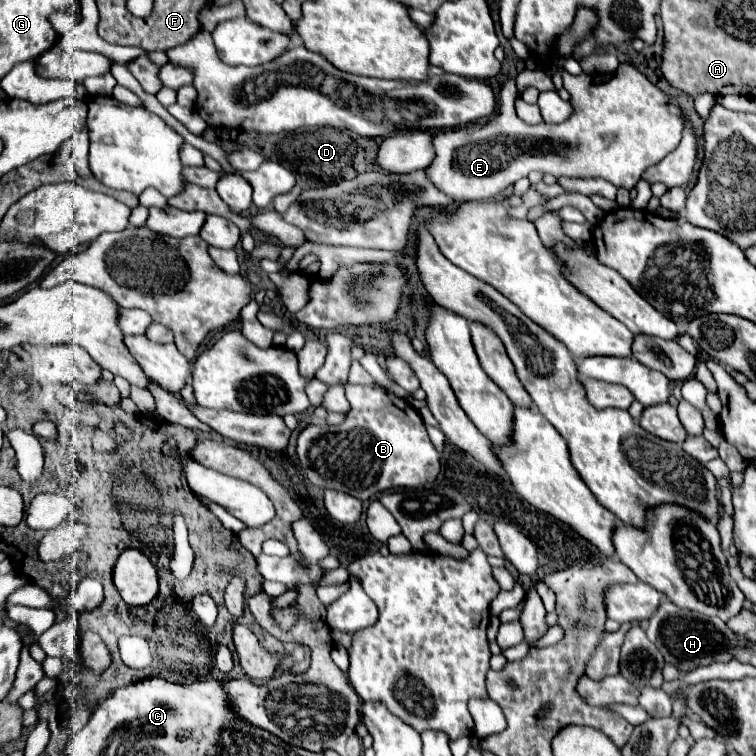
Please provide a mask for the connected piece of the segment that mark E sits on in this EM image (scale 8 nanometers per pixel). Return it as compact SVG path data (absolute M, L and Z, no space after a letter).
M620 64L620 68L614 74L608 76L572 76L566 70L562 70L564 88L570 92L570 102L574 104L574 114L562 122L562 124L538 124L528 126L524 124L514 110L512 96L504 94L504 88L514 88L514 80L506 80L500 96L498 96L498 114L494 120L478 122L468 128L458 130L446 130L438 132L432 138L434 146L434 160L426 168L428 180L446 196L450 196L454 202L466 202L466 200L488 200L498 194L502 194L504 188L512 186L520 178L528 176L532 170L542 170L546 174L554 176L600 176L608 182L612 182L616 188L632 188L642 172L662 161L680 143L684 128L683 114L673 101L660 92L642 72L638 72L632 64Z

